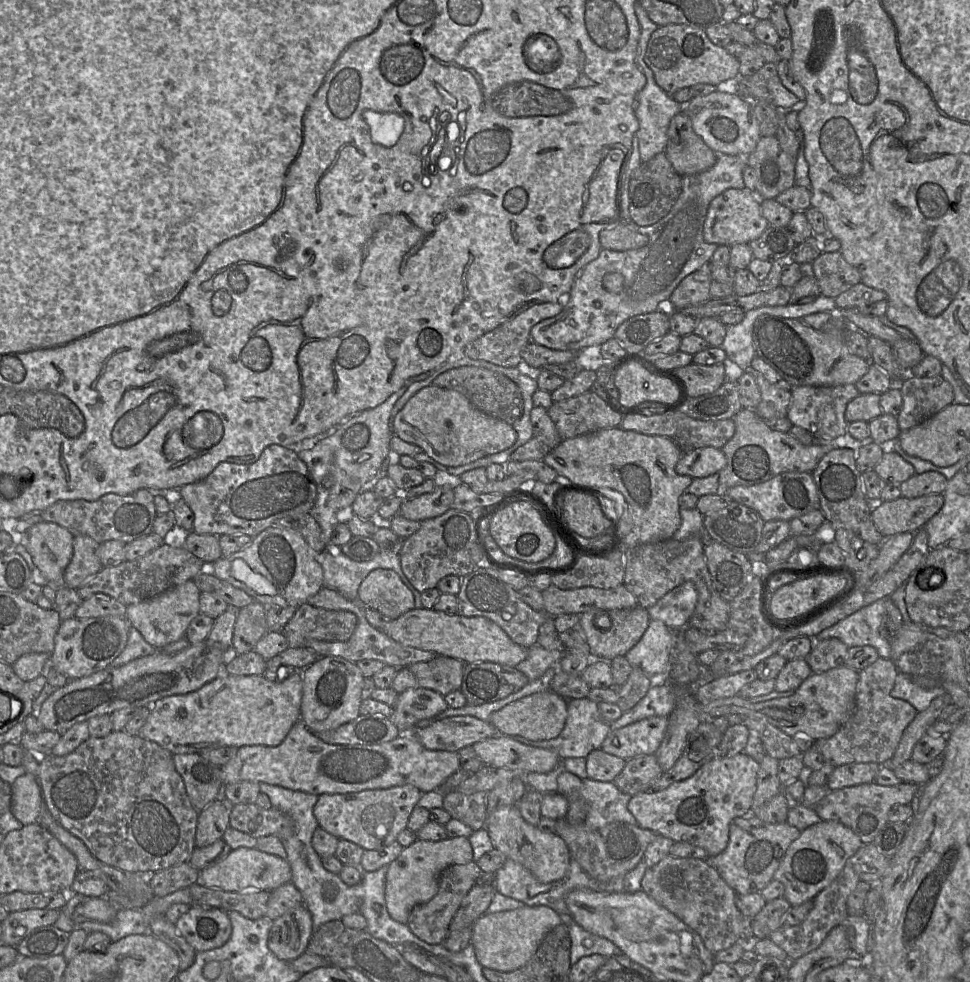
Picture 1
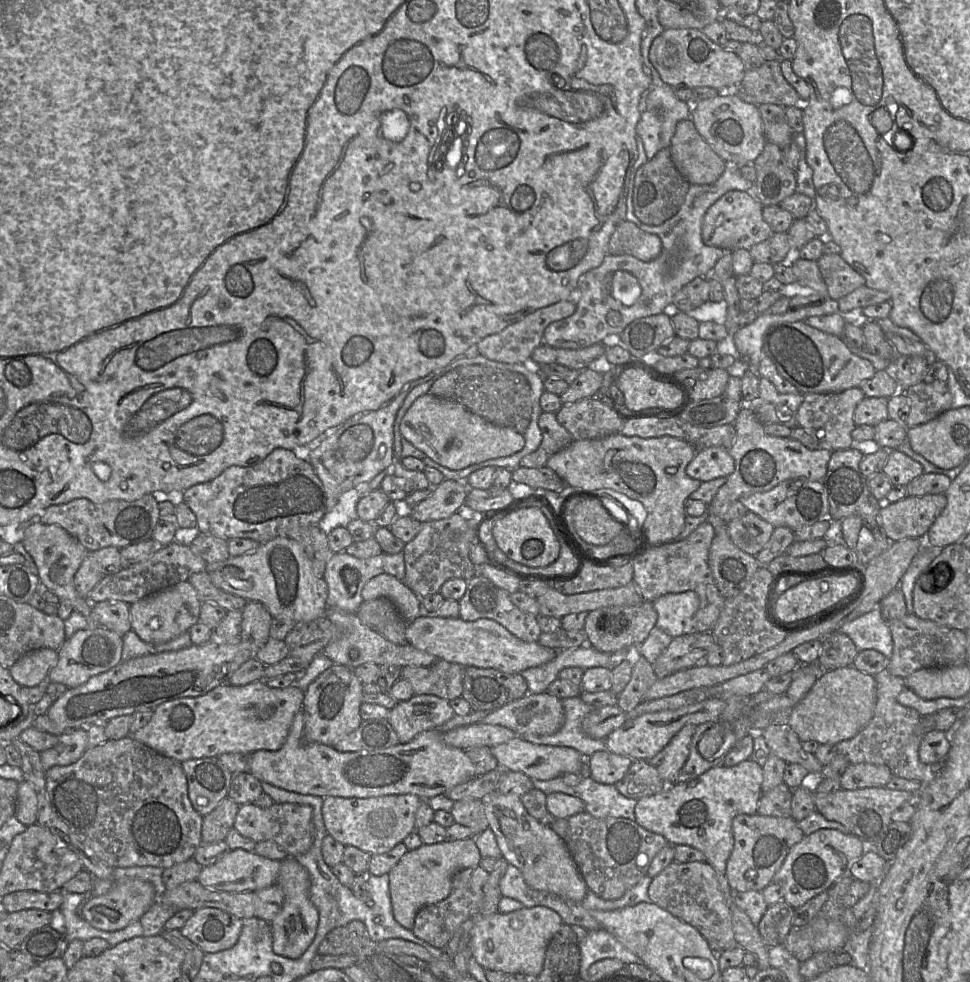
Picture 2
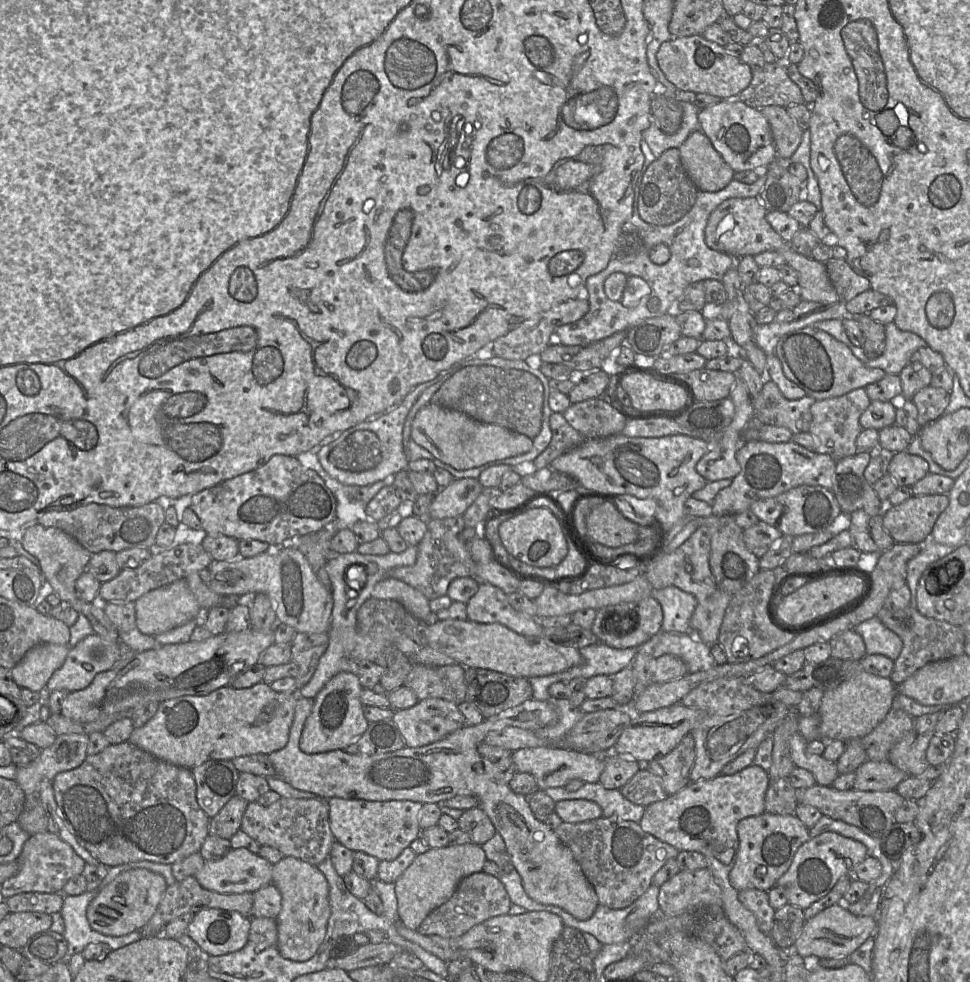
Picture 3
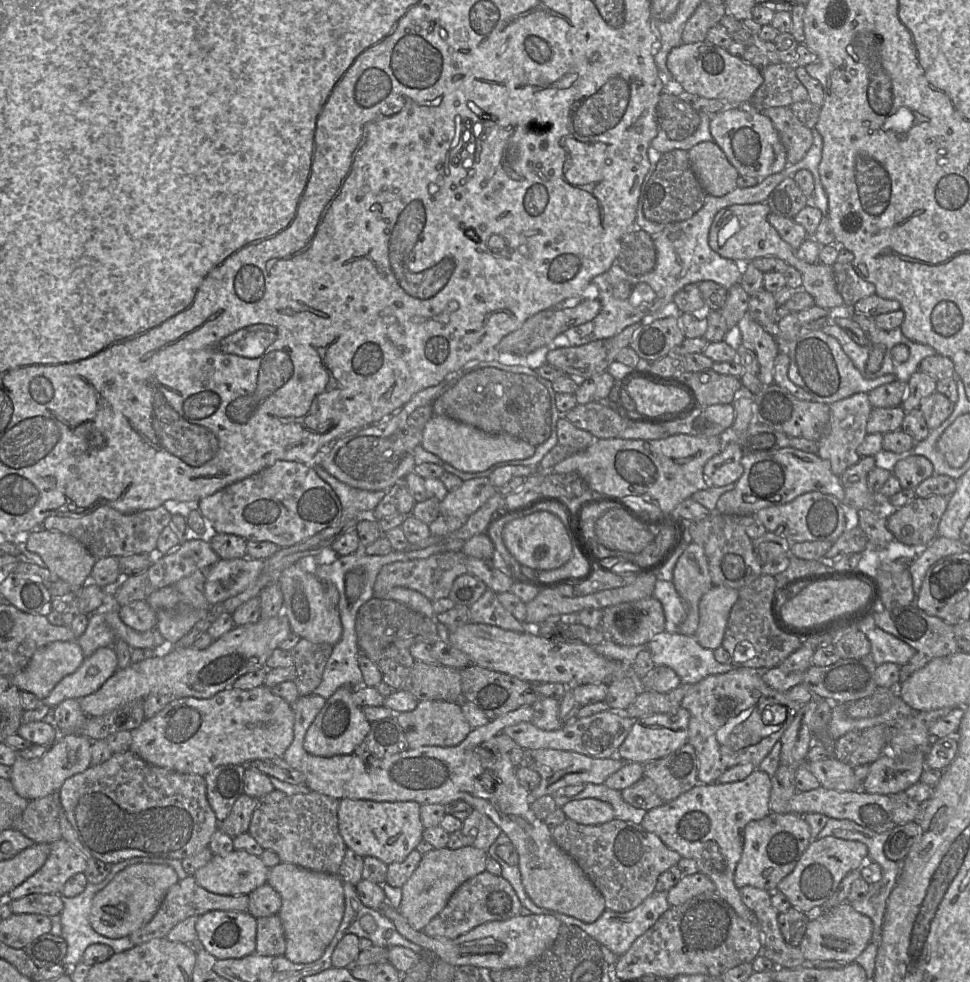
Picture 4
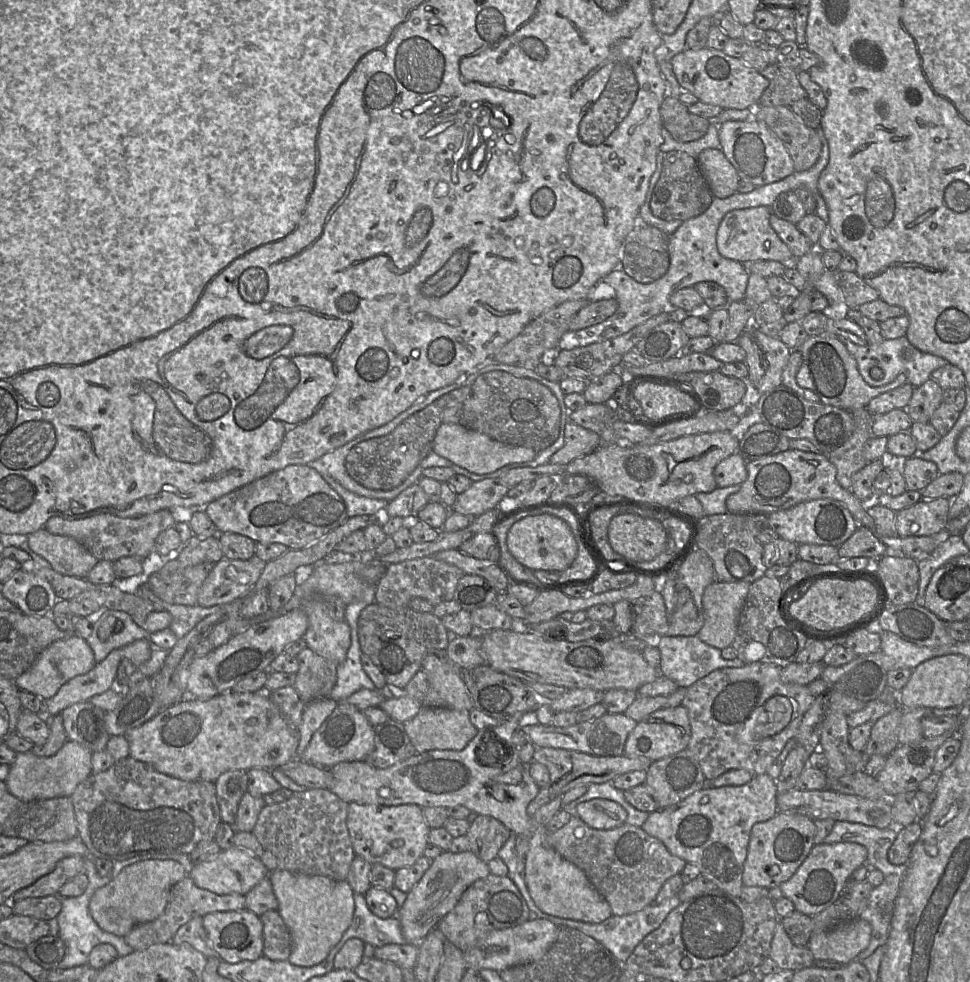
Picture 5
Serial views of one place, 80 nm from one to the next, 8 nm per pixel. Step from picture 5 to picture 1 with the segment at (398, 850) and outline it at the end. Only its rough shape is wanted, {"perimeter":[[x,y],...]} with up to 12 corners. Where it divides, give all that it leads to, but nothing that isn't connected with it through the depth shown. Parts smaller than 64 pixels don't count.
{"perimeter":[[410,784],[321,794],[313,813],[365,850],[396,841],[422,792]]}

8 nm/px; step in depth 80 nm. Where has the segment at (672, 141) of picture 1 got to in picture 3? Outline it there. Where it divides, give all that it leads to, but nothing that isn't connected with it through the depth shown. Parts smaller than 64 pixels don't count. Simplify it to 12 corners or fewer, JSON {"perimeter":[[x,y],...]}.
{"perimeter":[[701,131],[678,149],[699,191],[718,192],[735,171]]}

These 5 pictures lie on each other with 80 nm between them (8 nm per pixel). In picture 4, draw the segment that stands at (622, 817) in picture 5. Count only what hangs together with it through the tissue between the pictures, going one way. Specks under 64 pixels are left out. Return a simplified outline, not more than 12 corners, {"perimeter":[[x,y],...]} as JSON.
{"perimeter":[[595,798],[562,806],[568,819],[598,825],[615,818],[612,806]]}

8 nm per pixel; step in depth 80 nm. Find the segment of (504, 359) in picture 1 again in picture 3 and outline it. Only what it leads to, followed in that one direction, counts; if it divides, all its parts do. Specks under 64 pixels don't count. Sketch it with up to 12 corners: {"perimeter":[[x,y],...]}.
{"perimeter":[[567,300],[492,342],[494,356],[523,360],[550,345],[551,335],[589,310]]}

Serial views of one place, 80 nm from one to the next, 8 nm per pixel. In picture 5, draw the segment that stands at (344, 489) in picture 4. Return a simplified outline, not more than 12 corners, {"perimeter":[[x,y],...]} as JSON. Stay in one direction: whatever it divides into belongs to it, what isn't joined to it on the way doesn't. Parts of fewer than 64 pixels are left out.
{"perimeter":[[307,464],[342,498],[349,518],[383,513],[383,499],[357,495],[339,484],[319,467]]}

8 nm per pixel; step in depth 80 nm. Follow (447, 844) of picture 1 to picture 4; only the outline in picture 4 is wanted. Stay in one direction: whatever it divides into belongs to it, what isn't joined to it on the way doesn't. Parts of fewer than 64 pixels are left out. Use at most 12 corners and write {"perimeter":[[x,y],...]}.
{"perimeter":[[471,845],[433,849],[401,887],[397,910],[422,931],[461,884],[486,871]]}

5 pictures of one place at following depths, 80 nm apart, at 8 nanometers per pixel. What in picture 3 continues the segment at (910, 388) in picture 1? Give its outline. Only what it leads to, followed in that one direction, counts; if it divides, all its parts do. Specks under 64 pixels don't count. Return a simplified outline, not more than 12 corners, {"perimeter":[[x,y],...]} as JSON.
{"perimeter":[[929,385],[911,400],[923,427],[945,414],[950,394]]}

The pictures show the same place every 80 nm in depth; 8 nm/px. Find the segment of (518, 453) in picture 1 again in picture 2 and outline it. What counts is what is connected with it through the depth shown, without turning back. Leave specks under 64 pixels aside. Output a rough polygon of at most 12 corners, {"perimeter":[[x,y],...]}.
{"perimeter":[[543,411],[537,450],[521,459],[521,467],[546,466],[552,455],[574,441],[557,421]]}

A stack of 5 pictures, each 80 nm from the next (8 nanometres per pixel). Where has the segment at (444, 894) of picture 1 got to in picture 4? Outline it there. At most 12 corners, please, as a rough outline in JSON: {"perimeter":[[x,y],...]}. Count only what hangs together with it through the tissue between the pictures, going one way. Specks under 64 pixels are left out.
{"perimeter":[[505,878],[461,884],[422,932],[454,939],[522,908]]}

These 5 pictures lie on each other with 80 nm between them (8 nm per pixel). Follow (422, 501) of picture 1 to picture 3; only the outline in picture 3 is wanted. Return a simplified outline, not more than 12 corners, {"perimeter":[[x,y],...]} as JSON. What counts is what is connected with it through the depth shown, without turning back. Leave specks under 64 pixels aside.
{"perimeter":[[454,479],[434,495],[429,517],[463,516],[482,490]]}

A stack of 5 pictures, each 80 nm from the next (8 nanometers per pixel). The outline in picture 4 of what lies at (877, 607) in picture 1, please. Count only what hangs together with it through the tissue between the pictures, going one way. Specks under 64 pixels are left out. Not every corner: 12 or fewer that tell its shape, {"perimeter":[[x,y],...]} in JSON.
{"perimeter":[[869,619],[864,633],[869,657],[877,665],[902,666],[914,656],[911,646]]}

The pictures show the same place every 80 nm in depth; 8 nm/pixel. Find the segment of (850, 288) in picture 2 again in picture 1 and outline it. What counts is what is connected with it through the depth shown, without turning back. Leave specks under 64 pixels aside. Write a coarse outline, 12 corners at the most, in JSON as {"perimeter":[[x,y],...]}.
{"perimeter":[[840,251],[811,265],[819,291],[835,299],[861,282]]}

